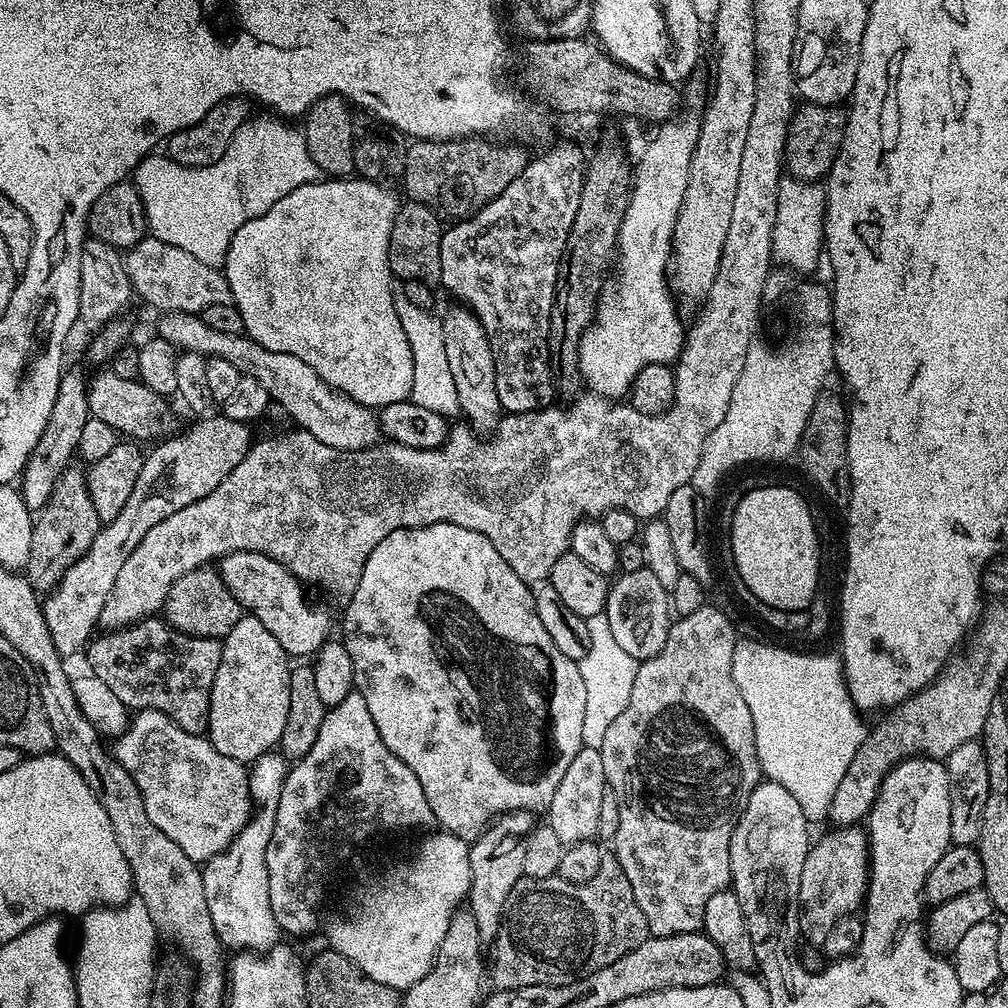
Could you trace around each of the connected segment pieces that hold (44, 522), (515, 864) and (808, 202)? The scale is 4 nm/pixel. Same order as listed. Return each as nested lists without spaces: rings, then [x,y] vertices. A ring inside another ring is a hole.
[[[70,466],[58,478],[48,504],[41,509],[32,523],[30,555],[24,575],[37,593],[52,591],[64,573],[91,548],[101,530],[94,502],[90,499],[87,471]]]
[[[506,812],[489,823],[484,833],[471,841],[470,854],[470,890],[466,897],[466,906],[474,914],[474,922],[478,925],[481,941],[495,941],[498,926],[502,922],[502,914],[506,906],[506,898],[510,890],[514,890],[514,882],[524,875],[522,862],[526,855],[526,838],[538,823],[531,812]]]
[[[784,178],[778,190],[778,214],[772,239],[772,259],[796,272],[812,272],[822,260],[824,242],[824,201],[826,192],[819,183]]]

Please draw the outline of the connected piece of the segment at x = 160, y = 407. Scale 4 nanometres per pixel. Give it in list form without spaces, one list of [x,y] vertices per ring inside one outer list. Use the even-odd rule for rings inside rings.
[[[100,370],[96,377],[88,380],[88,411],[94,419],[100,419],[117,434],[135,438],[137,441],[159,442],[177,431],[176,412],[169,401],[158,395],[150,386],[141,384],[139,379],[118,378],[111,370]]]

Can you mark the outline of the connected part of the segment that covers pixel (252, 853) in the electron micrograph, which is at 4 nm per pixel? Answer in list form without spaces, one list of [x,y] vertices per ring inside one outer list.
[[[276,750],[251,761],[248,785],[254,805],[252,819],[232,839],[231,846],[225,852],[218,853],[203,865],[202,890],[206,890],[210,922],[214,922],[214,930],[225,949],[262,953],[273,948],[281,939],[278,922],[274,922],[274,910],[270,910],[266,846],[270,846],[270,834],[274,834],[278,798],[282,798],[282,786],[288,777],[289,767],[289,761]]]

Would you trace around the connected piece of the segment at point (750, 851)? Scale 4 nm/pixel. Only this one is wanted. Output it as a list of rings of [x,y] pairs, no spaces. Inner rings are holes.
[[[764,778],[750,794],[730,838],[730,870],[732,871],[730,888],[736,893],[738,902],[742,906],[746,930],[750,930],[750,942],[754,942],[754,958],[759,975],[768,978],[768,975],[773,972],[776,975],[775,991],[780,994],[787,993],[792,985],[798,982],[798,978],[805,976],[805,972],[800,967],[797,947],[802,940],[798,901],[802,866],[806,862],[810,847],[808,827],[810,821],[804,816],[802,806],[798,806],[798,798],[794,798],[794,794],[786,790],[786,786]]]

